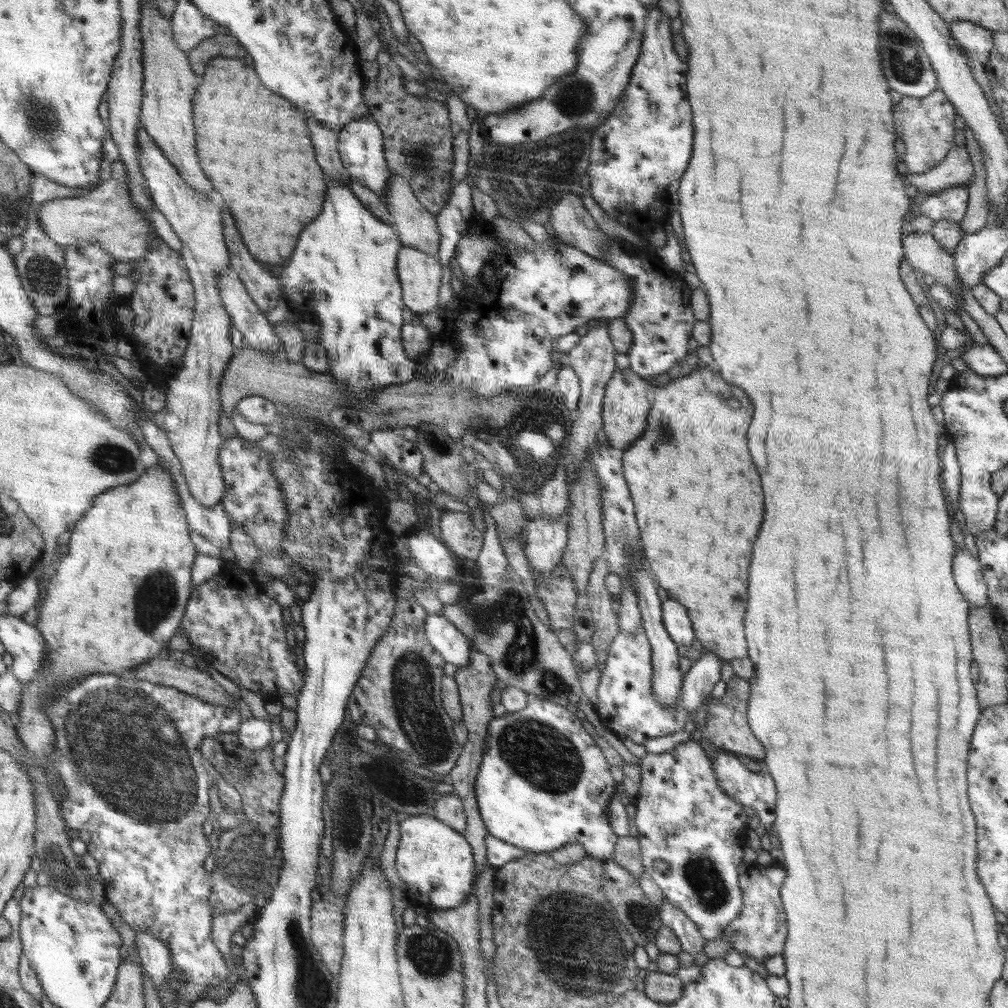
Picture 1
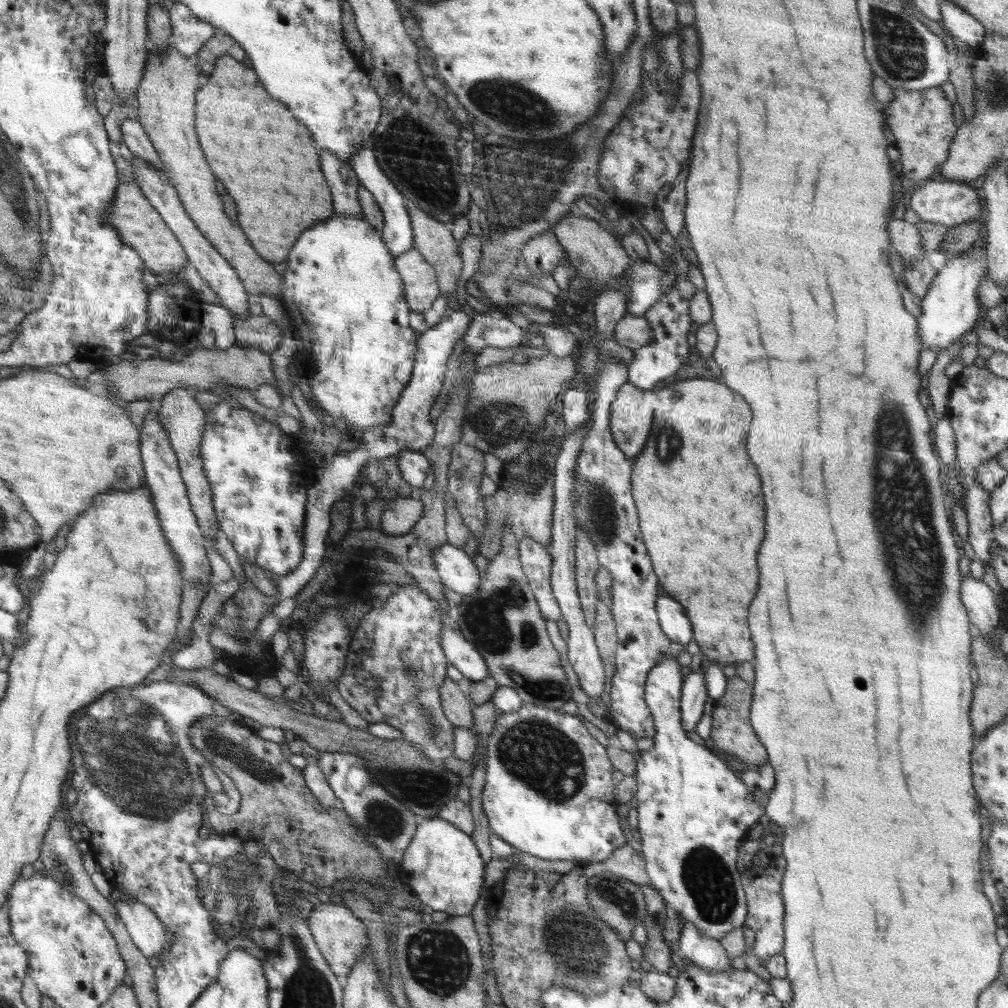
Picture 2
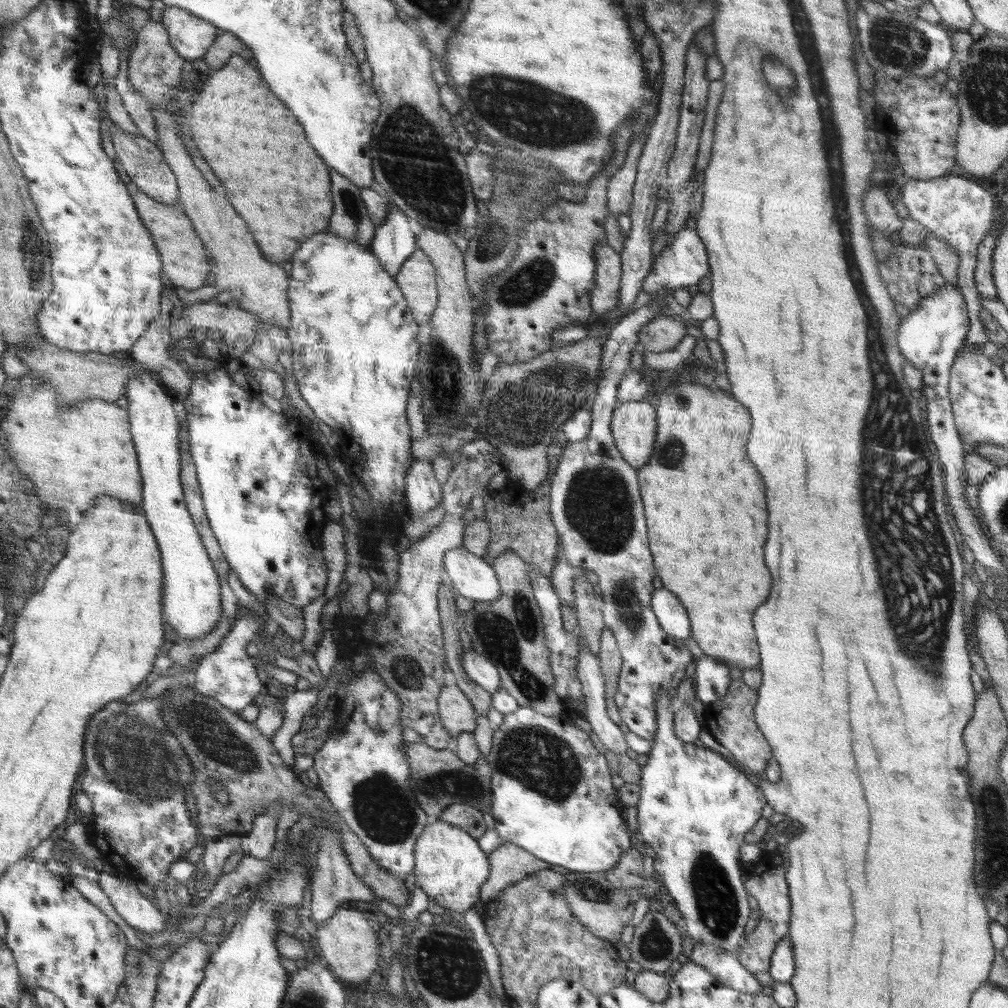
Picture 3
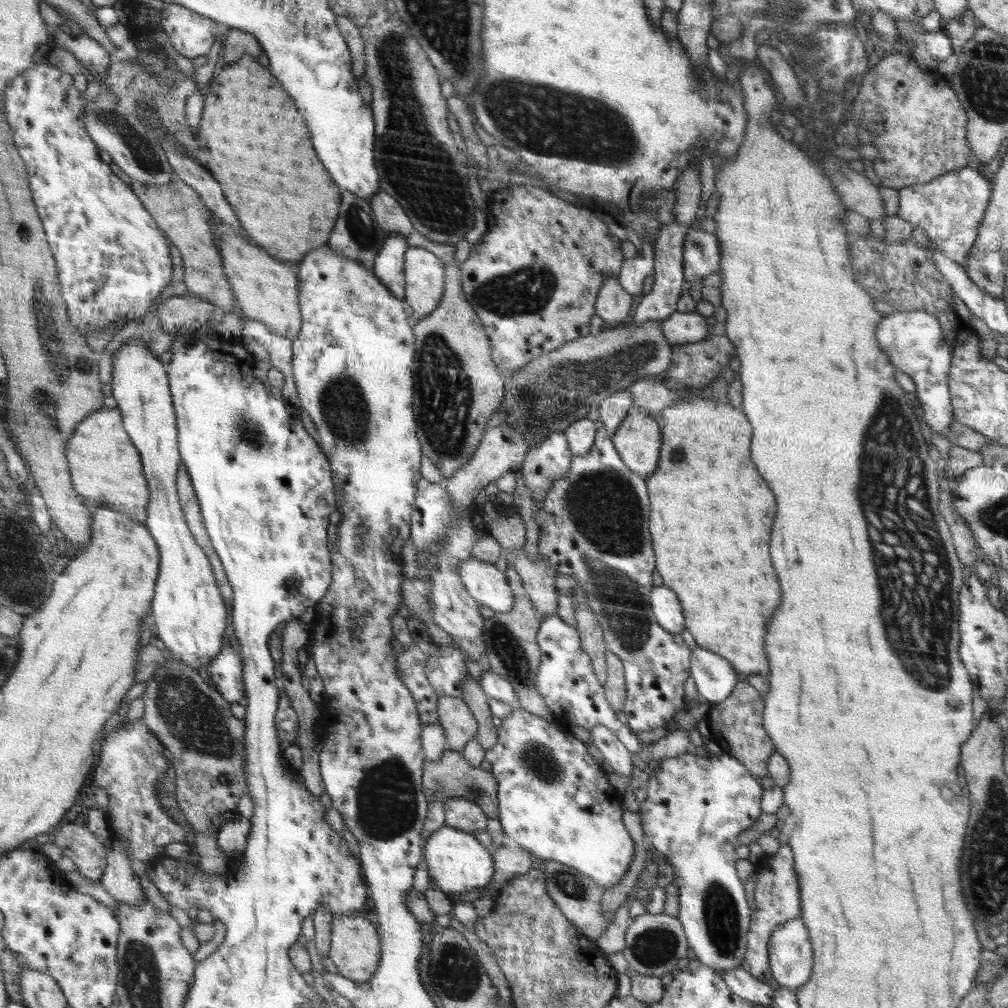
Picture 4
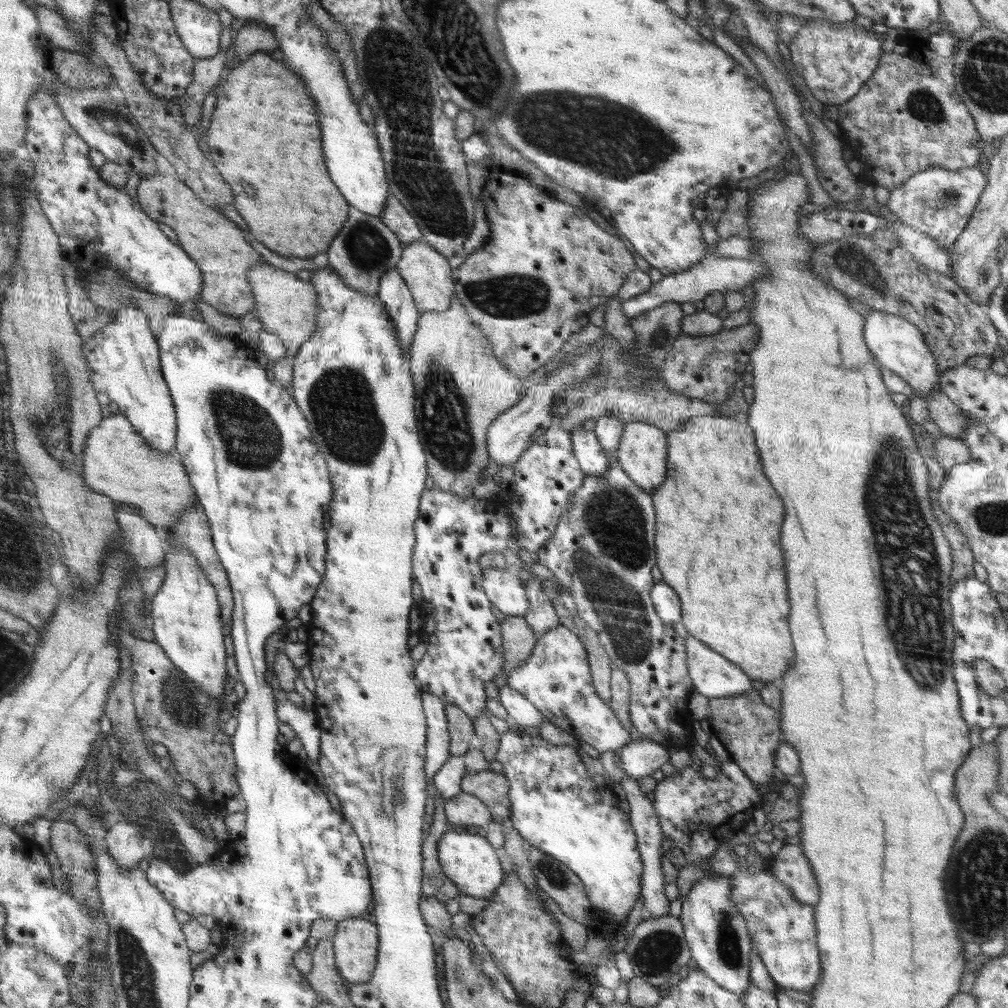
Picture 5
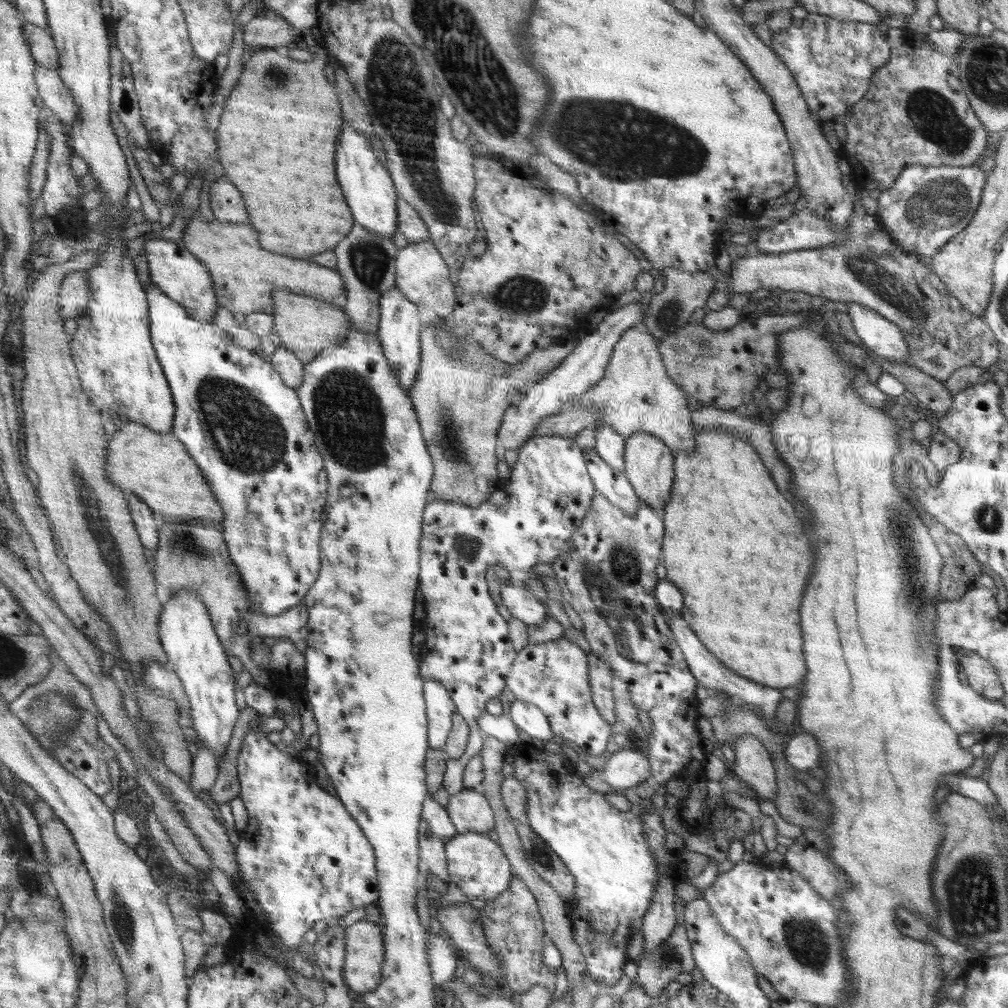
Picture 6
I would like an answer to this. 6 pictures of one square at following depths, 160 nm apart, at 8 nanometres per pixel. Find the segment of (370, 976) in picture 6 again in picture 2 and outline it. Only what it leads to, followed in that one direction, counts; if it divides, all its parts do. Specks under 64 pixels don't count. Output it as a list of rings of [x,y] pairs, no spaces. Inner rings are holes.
[[[320,903],[313,907],[310,915],[310,930],[314,936],[314,943],[326,963],[337,973],[338,980],[346,982],[347,976],[352,971],[353,964],[357,963],[362,952],[368,951],[366,944],[366,926],[345,905],[336,903]]]

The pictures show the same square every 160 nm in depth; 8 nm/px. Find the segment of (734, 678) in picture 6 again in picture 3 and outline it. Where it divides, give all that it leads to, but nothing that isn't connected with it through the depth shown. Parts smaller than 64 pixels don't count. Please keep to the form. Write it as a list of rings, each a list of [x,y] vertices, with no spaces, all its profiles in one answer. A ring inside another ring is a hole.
[[[702,655],[696,661],[696,676],[693,680],[695,695],[703,703],[720,700],[730,687],[730,670],[712,656]]]

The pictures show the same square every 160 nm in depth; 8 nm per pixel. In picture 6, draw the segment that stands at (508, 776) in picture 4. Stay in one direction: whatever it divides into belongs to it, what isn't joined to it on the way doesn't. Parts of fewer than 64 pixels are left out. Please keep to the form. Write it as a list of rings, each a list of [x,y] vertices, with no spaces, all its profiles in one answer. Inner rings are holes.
[[[527,738],[506,749],[505,762],[513,765],[512,776],[525,785],[528,792],[528,811],[524,821],[549,847],[553,849],[576,878],[573,898],[565,901],[567,914],[573,924],[575,940],[581,946],[589,964],[589,974],[593,982],[609,983],[610,987],[624,976],[624,965],[630,960],[628,942],[644,926],[644,916],[653,902],[653,894],[658,890],[659,872],[657,860],[649,851],[649,841],[641,826],[640,814],[634,810],[622,811],[612,808],[604,794],[592,792],[576,778],[572,766],[560,754],[552,754],[546,749],[538,749]]]

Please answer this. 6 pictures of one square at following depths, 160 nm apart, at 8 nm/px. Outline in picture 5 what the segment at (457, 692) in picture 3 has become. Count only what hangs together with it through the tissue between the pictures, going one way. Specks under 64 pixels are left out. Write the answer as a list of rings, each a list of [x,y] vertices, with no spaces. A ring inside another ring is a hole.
[[[445,703],[445,713],[450,733],[449,755],[462,757],[468,752],[468,744],[474,736],[470,716],[464,709],[452,703]]]

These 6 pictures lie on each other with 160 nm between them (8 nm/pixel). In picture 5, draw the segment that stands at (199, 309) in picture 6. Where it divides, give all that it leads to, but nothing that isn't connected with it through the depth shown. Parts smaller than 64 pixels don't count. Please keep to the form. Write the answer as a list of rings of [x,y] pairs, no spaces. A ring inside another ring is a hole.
[[[52,78],[47,84],[42,84],[39,91],[29,100],[25,111],[25,121],[27,123],[27,134],[26,134],[26,150],[28,150],[28,158],[34,165],[36,176],[32,180],[32,187],[35,191],[37,199],[40,201],[41,208],[44,210],[45,216],[50,216],[49,223],[54,224],[54,232],[58,232],[58,240],[62,240],[62,252],[66,252],[65,264],[74,266],[76,268],[76,276],[79,281],[88,280],[94,274],[102,272],[102,270],[114,269],[120,274],[125,274],[129,277],[129,281],[137,284],[138,288],[146,290],[148,292],[157,294],[158,296],[167,296],[172,300],[178,301],[179,304],[182,302],[193,302],[195,303],[201,298],[201,286],[202,286],[202,275],[201,269],[198,268],[198,264],[189,256],[189,253],[181,247],[181,245],[174,244],[170,241],[162,230],[158,227],[158,222],[154,221],[141,207],[139,202],[135,202],[126,194],[124,190],[118,190],[110,184],[106,184],[105,180],[99,175],[99,170],[94,168],[92,160],[90,160],[88,153],[90,153],[89,144],[82,139],[80,134],[77,133],[77,129],[74,129],[69,121],[66,120],[66,116],[63,115],[62,108],[60,108],[55,100],[55,84],[56,79]]]

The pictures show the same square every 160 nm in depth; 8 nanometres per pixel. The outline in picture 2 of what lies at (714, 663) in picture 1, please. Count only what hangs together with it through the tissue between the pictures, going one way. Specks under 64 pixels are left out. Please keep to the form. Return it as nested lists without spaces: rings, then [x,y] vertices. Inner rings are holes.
[[[699,661],[692,674],[684,678],[681,688],[681,723],[689,735],[693,736],[693,730],[703,715],[708,697],[707,688],[704,686],[703,665]]]

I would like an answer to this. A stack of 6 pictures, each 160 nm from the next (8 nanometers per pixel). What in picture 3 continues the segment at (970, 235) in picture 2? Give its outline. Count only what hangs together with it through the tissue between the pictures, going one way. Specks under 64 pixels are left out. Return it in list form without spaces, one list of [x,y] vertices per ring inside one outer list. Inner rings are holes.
[[[930,234],[924,242],[924,248],[933,256],[941,276],[946,283],[958,286],[958,253],[944,239]]]

